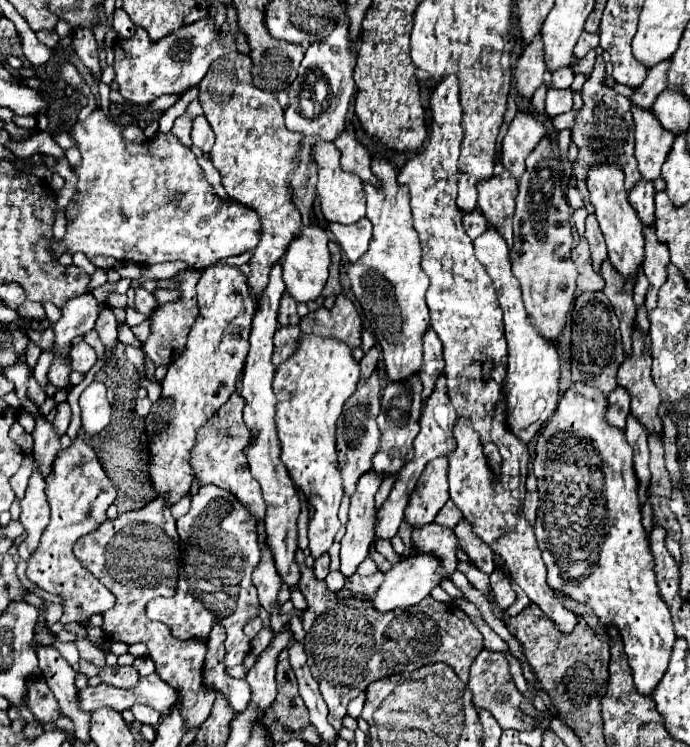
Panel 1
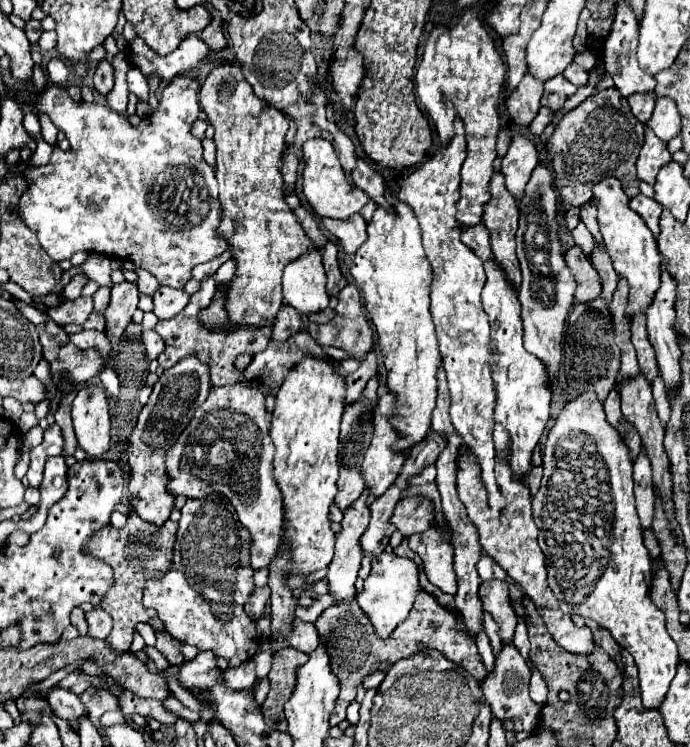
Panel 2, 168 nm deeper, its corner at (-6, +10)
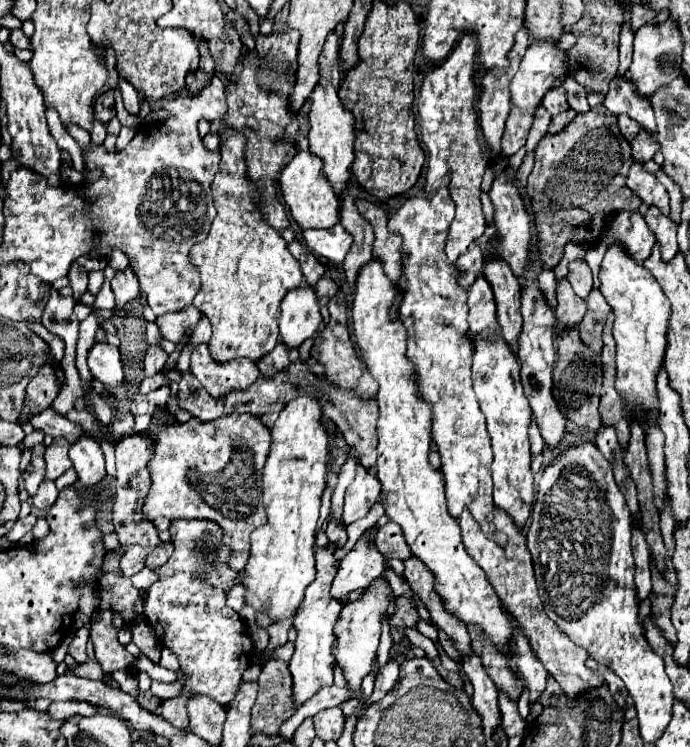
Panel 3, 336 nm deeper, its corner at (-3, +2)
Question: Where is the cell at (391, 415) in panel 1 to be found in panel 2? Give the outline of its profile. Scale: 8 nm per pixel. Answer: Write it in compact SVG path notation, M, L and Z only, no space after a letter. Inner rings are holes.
M386 392L374 412L374 438L362 462L366 488L372 490L370 500L380 498L394 484L406 460L406 454L392 454L392 442L396 442L396 434L392 434L392 424L388 422L392 406L396 406L396 398L392 398L392 392Z

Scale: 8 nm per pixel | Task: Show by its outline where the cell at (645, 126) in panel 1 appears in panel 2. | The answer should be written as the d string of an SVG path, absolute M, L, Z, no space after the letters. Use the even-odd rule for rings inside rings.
M646 126L646 140L644 140L644 146L642 146L638 162L636 162L638 178L644 180L644 182L648 182L648 184L654 184L658 170L664 164L668 164L670 160L672 160L672 154L668 150L668 142L660 140L652 132L652 128Z

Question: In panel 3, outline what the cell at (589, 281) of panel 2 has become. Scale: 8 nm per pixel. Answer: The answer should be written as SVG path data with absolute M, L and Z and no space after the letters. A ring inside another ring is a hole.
M563 278L559 284L557 284L557 308L555 308L555 314L557 314L557 322L559 322L559 328L565 328L565 326L577 326L583 316L585 316L585 300L581 300L571 284Z

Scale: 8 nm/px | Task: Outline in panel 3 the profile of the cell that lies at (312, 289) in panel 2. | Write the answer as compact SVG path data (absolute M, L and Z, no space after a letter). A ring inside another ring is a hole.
M311 286L291 290L281 302L279 340L289 350L299 348L307 338L315 336L321 322L323 318L315 290Z

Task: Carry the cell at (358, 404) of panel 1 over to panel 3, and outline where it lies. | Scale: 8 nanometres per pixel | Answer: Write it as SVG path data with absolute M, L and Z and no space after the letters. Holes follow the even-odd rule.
M329 520L329 526L327 526L325 534L327 534L329 542L331 542L335 548L343 548L343 546L345 546L345 542L347 542L347 532L345 532L345 526L341 526L341 524L333 522L333 520Z

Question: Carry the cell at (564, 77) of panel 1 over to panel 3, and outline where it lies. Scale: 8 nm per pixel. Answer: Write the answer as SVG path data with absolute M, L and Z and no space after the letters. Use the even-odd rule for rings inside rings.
M571 76L565 80L563 88L567 90L567 102L569 106L575 110L575 112L587 112L589 110L589 104L587 104L587 98L585 98L585 90L581 84L577 84Z

